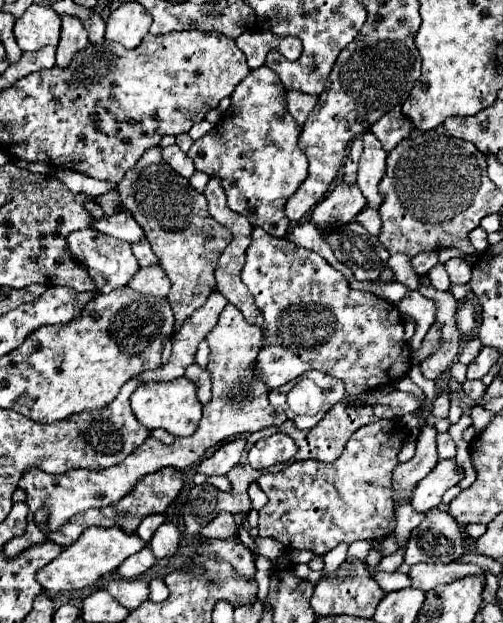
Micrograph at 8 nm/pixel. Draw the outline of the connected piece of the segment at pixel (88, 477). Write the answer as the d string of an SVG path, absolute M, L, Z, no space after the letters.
M228 304L222 310L214 330L206 336L206 342L210 346L208 370L212 374L212 400L204 406L202 420L192 436L176 438L174 444L170 446L150 436L124 462L100 472L70 470L64 474L46 474L38 468L26 470L18 486L26 490L28 494L26 504L34 514L38 510L48 510L48 520L46 520L48 532L56 532L60 526L70 522L74 514L86 512L90 508L104 508L122 500L146 474L158 472L168 466L182 472L188 466L196 464L198 460L210 456L214 452L212 448L218 448L220 440L230 440L236 434L256 432L266 426L280 426L286 420L284 412L278 412L278 408L272 408L268 404L268 388L258 378L254 376L250 378L246 368L256 360L258 346L262 346L262 330L258 326L248 324L242 312L236 306Z

